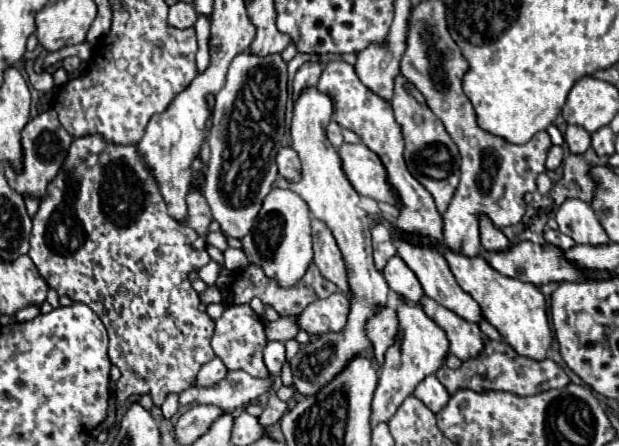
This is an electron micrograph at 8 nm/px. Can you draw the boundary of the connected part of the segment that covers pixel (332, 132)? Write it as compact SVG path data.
M331 121L331 123L329 123L329 127L327 127L327 139L331 141L331 145L333 145L335 149L339 149L339 145L343 145L341 127L339 127L335 121Z

